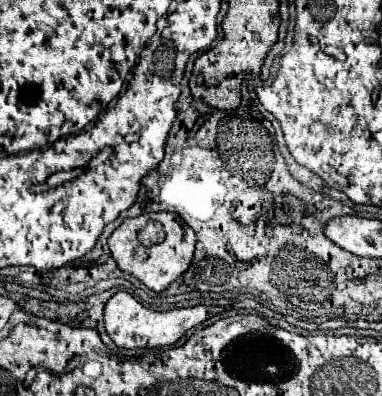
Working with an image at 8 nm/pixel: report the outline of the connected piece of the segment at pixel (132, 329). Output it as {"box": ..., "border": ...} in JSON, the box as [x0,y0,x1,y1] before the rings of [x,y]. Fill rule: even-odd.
{"box":[105,292,205,348],"border":[[[117,292],[107,304],[105,304],[105,330],[109,338],[119,348],[161,348],[167,344],[175,344],[187,330],[199,326],[205,322],[205,306],[193,306],[193,308],[179,308],[169,312],[155,312],[139,304],[131,294]]]}

